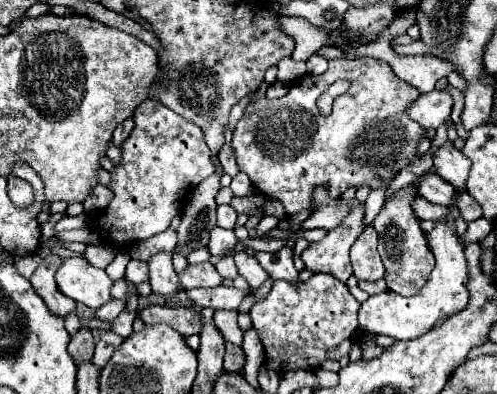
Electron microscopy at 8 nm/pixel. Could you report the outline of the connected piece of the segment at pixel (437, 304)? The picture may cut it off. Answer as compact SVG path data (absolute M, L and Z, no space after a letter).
M451 208L447 214L447 220L437 220L435 228L427 234L427 246L433 252L437 264L435 270L431 272L429 282L417 296L403 298L395 292L383 292L377 296L369 296L361 308L359 308L359 328L373 332L373 334L387 334L397 340L413 340L419 338L421 334L429 332L435 320L441 316L453 316L461 312L467 302L469 302L469 290L467 290L467 280L469 280L469 270L467 270L467 260L463 252L463 244L459 236L451 230L459 218L459 210Z

